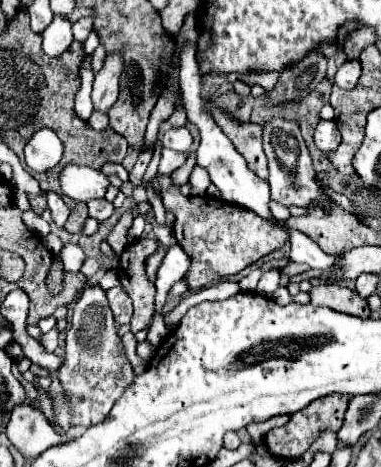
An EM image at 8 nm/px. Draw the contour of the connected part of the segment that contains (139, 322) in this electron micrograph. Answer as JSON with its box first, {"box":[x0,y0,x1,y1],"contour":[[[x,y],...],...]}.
{"box":[118,238,156,332],"contour":[[[150,238],[134,240],[126,251],[122,253],[118,264],[120,284],[134,302],[134,316],[132,316],[132,332],[146,328],[154,316],[154,296],[156,288],[150,284],[144,272],[144,264],[148,254],[156,250],[156,242]]]}

